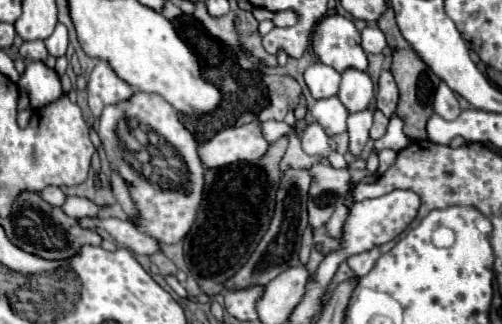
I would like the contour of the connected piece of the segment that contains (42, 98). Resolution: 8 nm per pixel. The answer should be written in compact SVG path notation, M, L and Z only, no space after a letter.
M32 61L26 65L26 71L20 77L18 87L20 87L20 91L28 93L30 107L34 107L34 109L40 109L40 107L52 103L54 99L58 99L64 93L56 71L46 67L42 61Z

